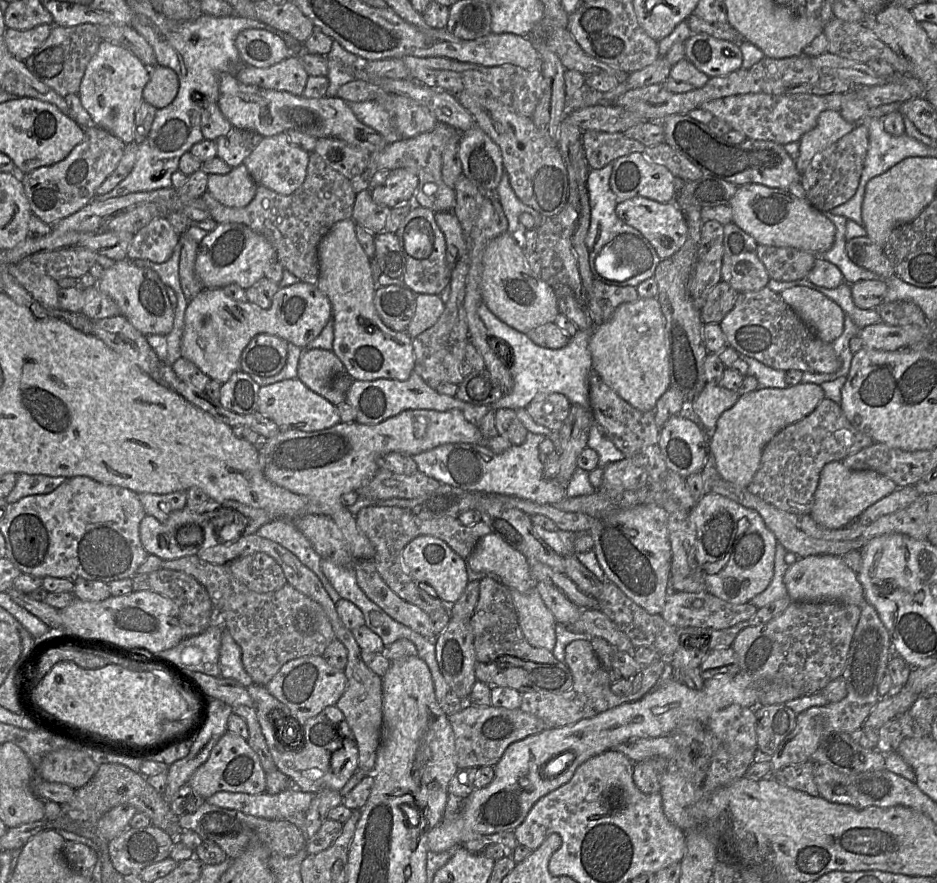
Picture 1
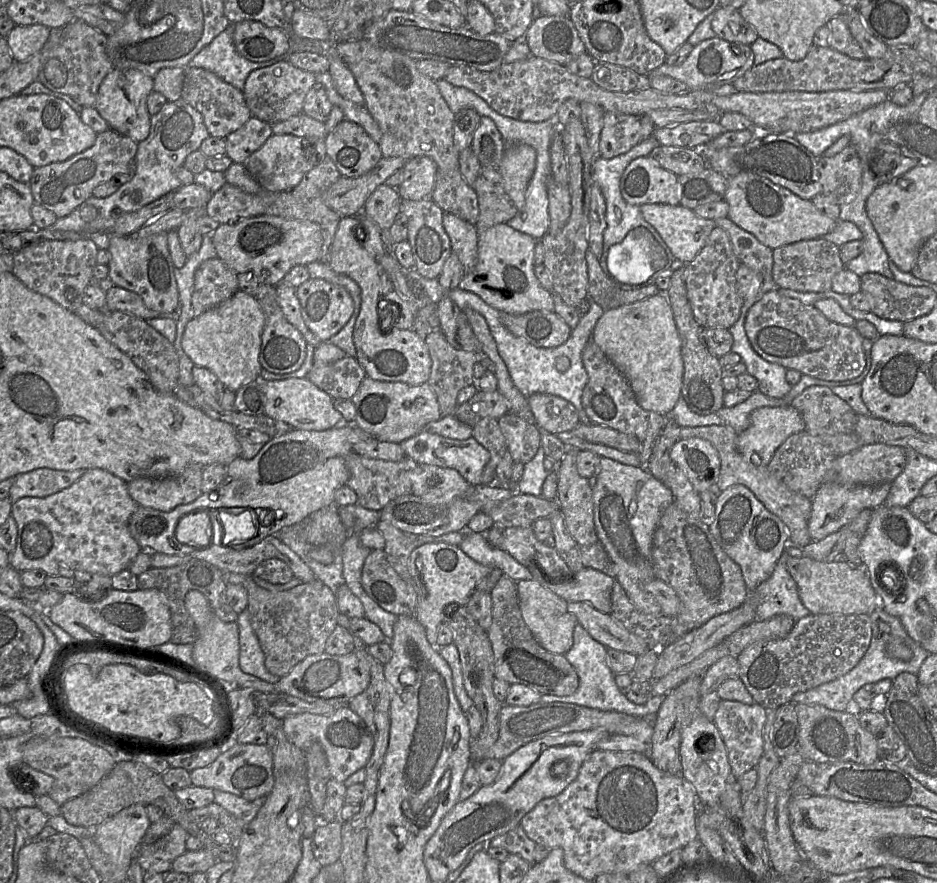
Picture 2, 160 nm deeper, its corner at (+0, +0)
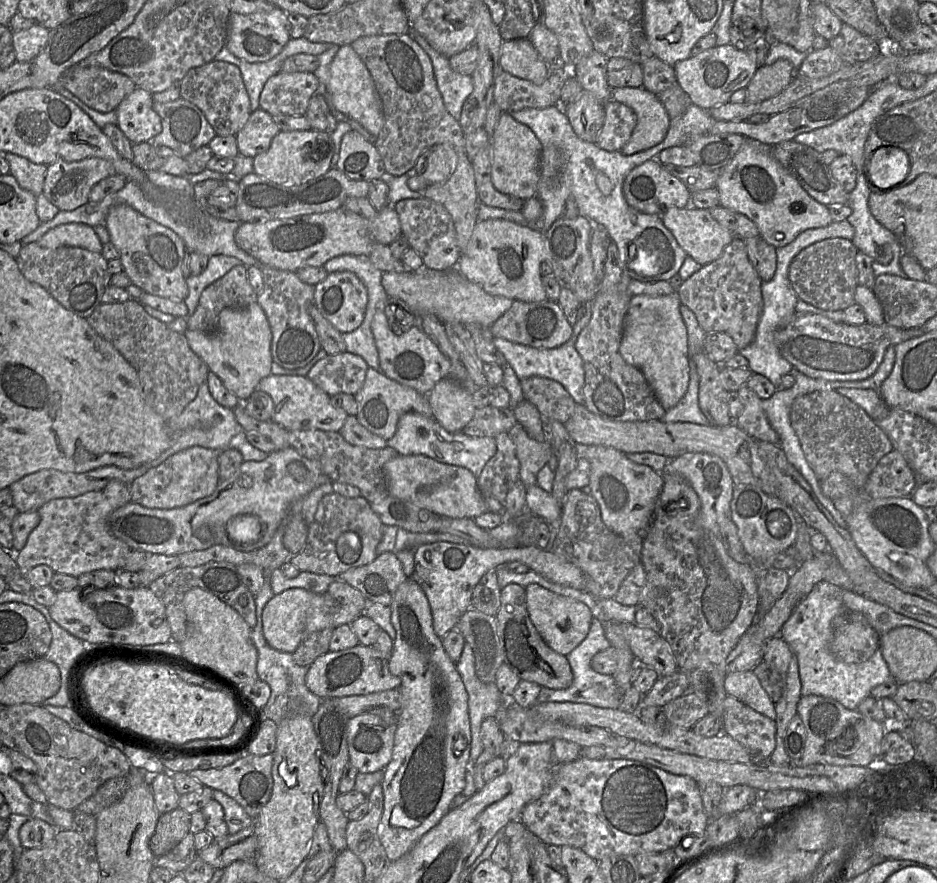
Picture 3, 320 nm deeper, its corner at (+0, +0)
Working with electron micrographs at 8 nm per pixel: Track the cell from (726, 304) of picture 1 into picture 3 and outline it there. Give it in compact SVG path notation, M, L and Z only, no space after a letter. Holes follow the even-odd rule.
M761 236L743 239L748 258L763 282L770 281L776 272L776 248Z

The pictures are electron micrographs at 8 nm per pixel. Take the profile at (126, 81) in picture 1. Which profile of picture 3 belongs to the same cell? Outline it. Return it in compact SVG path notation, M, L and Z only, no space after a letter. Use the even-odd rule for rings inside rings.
M137 87L116 108L117 126L132 144L150 142L162 130L160 116L153 109L153 94Z

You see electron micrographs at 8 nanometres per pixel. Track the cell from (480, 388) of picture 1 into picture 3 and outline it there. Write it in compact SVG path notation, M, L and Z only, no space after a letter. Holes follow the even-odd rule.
M491 405L476 408L472 419L462 432L471 437L491 437L502 432L509 432L518 423L513 410L496 408Z

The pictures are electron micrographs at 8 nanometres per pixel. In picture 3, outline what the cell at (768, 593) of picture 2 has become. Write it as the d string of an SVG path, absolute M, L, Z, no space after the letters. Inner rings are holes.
M826 580L816 583L812 590L795 606L783 624L778 636L782 637L797 658L801 695L819 695L834 699L850 710L858 709L873 687L894 680L878 648L862 663L848 664L837 659L830 650L834 637L833 618L850 613L841 601L842 589Z

